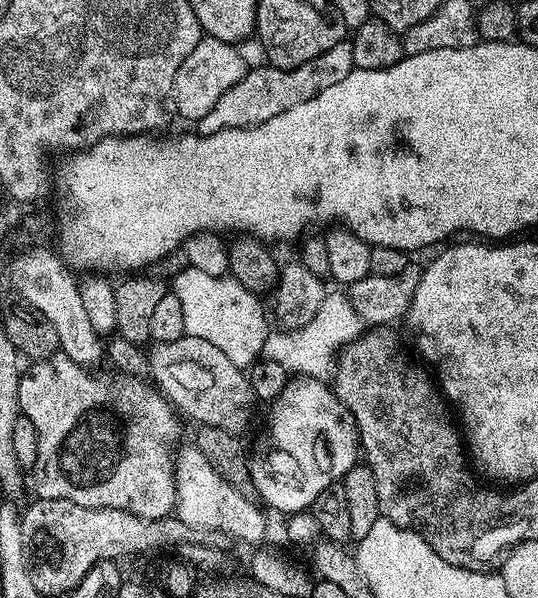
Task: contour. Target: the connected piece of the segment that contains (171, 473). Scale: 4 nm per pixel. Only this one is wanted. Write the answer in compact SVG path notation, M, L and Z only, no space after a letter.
M63 354L48 356L45 360L37 360L31 365L32 369L25 371L20 377L18 386L18 402L21 413L27 418L36 431L36 461L30 469L30 484L36 487L35 495L41 500L62 498L74 502L83 508L113 508L126 510L138 518L160 520L163 516L173 515L176 506L176 462L174 447L179 445L181 417L172 403L160 393L159 388L153 386L147 379L127 374L117 375L117 380L107 380L104 376L95 376L95 371L79 365Z

